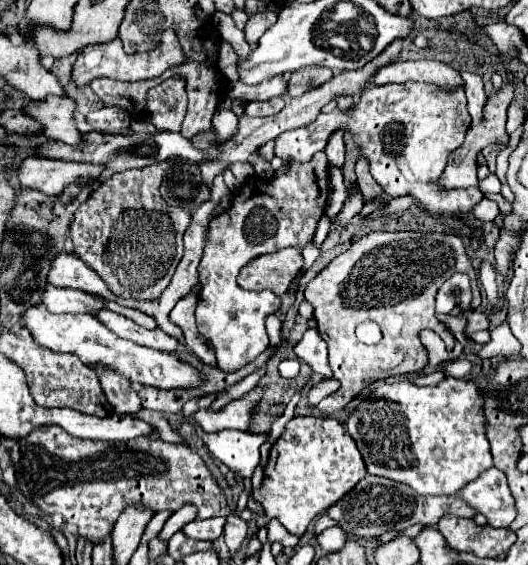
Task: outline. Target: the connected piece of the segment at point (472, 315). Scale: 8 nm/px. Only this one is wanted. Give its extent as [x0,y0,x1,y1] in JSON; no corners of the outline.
[463,307,489,335]

